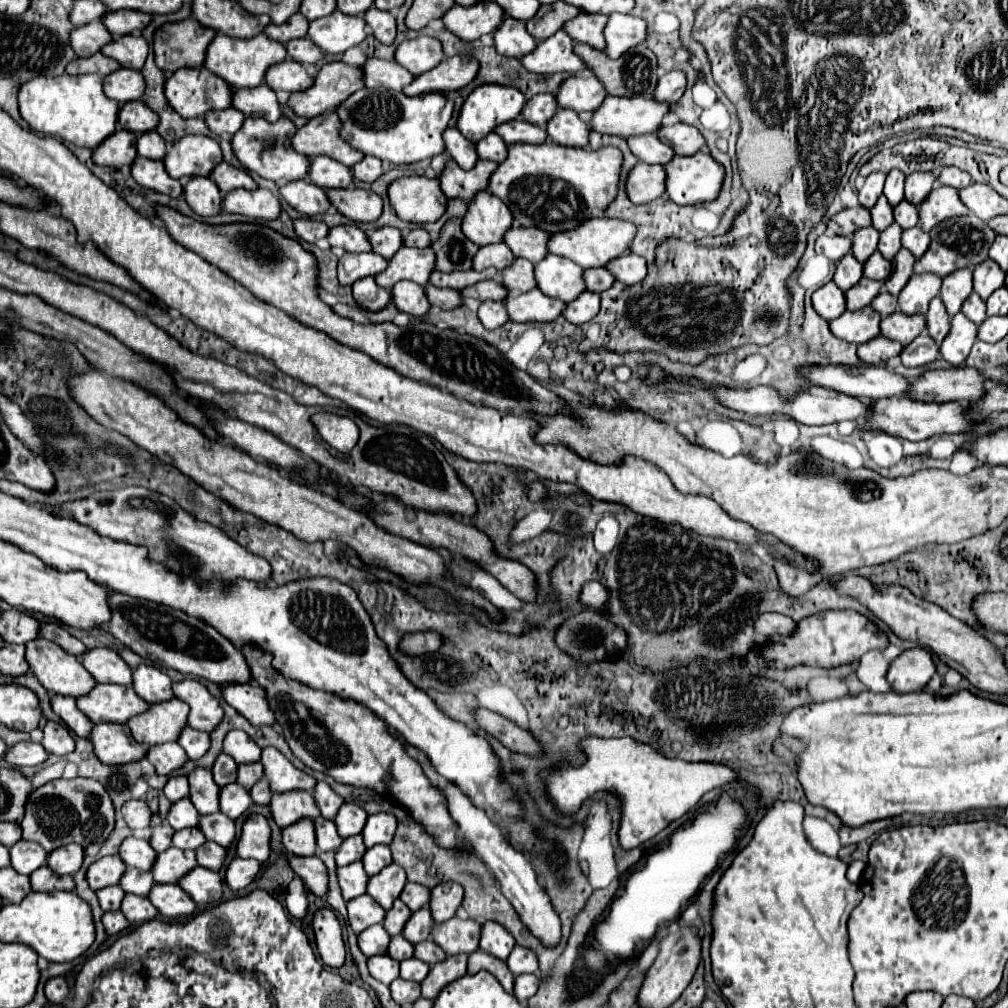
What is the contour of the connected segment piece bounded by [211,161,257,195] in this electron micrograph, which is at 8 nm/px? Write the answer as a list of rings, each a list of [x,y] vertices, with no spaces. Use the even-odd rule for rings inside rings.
[[[219,163],[213,173],[211,173],[211,179],[217,183],[217,187],[221,189],[223,195],[231,193],[233,189],[247,189],[247,191],[253,191],[257,189],[257,183],[251,179],[251,175],[243,169],[237,169],[237,167],[231,167],[229,163]]]

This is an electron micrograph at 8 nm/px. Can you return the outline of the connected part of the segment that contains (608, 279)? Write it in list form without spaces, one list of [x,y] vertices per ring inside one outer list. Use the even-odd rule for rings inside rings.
[[[597,267],[597,269],[587,269],[585,271],[585,283],[587,283],[589,291],[603,293],[605,289],[609,289],[615,283],[615,277],[609,273],[609,269]]]

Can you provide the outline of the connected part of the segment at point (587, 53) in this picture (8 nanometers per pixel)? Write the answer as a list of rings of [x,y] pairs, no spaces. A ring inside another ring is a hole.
[[[577,45],[577,51],[583,57],[583,61],[593,69],[593,73],[597,75],[597,79],[605,85],[605,89],[607,89],[609,95],[617,95],[617,97],[637,97],[637,95],[653,97],[657,81],[659,81],[659,77],[657,77],[657,57],[645,45],[639,45],[633,55],[623,55],[617,61],[609,59],[601,51],[589,49],[587,45],[581,45],[581,47]]]

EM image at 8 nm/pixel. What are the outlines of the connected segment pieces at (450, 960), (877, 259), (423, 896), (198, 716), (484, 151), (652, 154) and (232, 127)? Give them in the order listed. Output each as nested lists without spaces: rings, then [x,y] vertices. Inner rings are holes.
[[[455,955],[455,957],[447,957],[443,963],[437,963],[431,967],[429,975],[423,979],[421,987],[423,987],[423,997],[425,999],[437,999],[437,993],[441,993],[441,989],[445,985],[449,985],[451,981],[463,977],[467,973],[467,955]]]
[[[875,251],[869,261],[865,263],[865,277],[867,279],[885,279],[891,273],[891,261],[887,261],[883,255],[879,255],[879,251]]]
[[[407,883],[403,893],[401,893],[401,901],[411,909],[411,911],[417,911],[421,907],[425,907],[429,903],[429,895],[431,895],[431,889],[427,889],[425,885],[419,885],[419,883]]]
[[[185,679],[179,683],[173,683],[175,697],[185,701],[191,707],[189,713],[189,727],[197,731],[211,733],[219,723],[225,711],[221,709],[219,701],[207,691],[207,687],[195,679]]]
[[[489,133],[485,139],[481,139],[477,143],[479,159],[489,159],[489,161],[501,163],[505,159],[505,153],[507,153],[507,143],[497,133]]]
[[[635,135],[635,137],[629,137],[627,143],[633,155],[643,163],[667,165],[675,155],[675,151],[667,143],[663,143],[657,135]]]
[[[225,109],[225,111],[213,111],[213,113],[207,113],[205,115],[205,123],[209,125],[209,129],[215,133],[215,135],[235,135],[241,125],[245,121],[245,115],[237,109]]]

